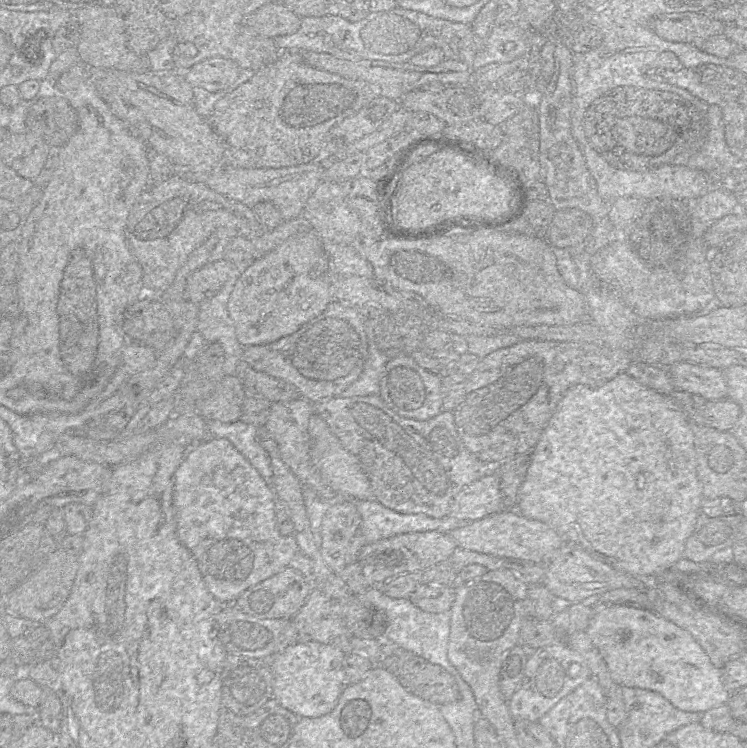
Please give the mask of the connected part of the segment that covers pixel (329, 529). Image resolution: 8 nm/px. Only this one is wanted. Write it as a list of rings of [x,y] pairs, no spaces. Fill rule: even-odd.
[[[347,500],[330,507],[321,523],[321,555],[326,565],[340,573],[349,563],[351,540],[359,534],[361,516],[355,500]]]

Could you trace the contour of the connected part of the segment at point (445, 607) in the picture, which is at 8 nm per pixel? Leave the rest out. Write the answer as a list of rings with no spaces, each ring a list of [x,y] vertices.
[[[421,584],[409,596],[415,606],[428,613],[449,612],[456,596],[456,586]]]

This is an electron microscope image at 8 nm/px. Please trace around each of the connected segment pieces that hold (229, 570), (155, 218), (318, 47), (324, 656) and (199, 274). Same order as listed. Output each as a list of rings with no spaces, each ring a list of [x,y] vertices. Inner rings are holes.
[[[212,438],[195,444],[190,448],[190,452],[184,457],[177,468],[174,474],[173,491],[177,536],[179,541],[190,551],[195,559],[208,591],[221,604],[232,604],[246,589],[288,567],[292,558],[300,552],[294,536],[283,536],[280,534],[277,527],[275,504],[276,497],[272,488],[249,461],[227,439]]]
[[[172,175],[163,183],[148,188],[136,201],[127,220],[126,238],[140,264],[143,285],[148,297],[160,297],[174,282],[190,255],[219,228],[233,227],[249,240],[261,237],[267,230],[252,208],[215,192],[203,183],[190,182]]]
[[[396,6],[390,10],[369,12],[366,17],[358,21],[349,21],[335,15],[302,17],[297,32],[277,36],[273,39],[280,51],[300,49],[327,53],[346,60],[381,60],[394,63],[410,62],[414,55],[425,49],[438,47],[443,51],[445,59],[465,62],[472,70],[476,70],[491,63],[508,63],[524,55],[529,48],[529,34],[531,32],[535,31],[523,30],[514,21],[510,21],[503,25],[494,25],[487,37],[480,38],[474,33],[471,24],[452,22]]]
[[[301,641],[269,659],[273,675],[273,698],[299,718],[316,718],[330,713],[345,688],[343,662],[346,653],[330,644]]]
[[[221,259],[195,271],[186,282],[185,298],[201,304],[216,295],[234,271],[235,264]]]

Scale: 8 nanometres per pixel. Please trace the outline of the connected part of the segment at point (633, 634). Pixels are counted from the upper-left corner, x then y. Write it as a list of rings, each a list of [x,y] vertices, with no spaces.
[[[596,603],[595,614],[585,631],[606,662],[613,681],[619,686],[657,692],[675,708],[685,712],[705,713],[727,704],[731,697],[723,682],[722,669],[711,663],[709,656],[693,636],[651,610]]]

